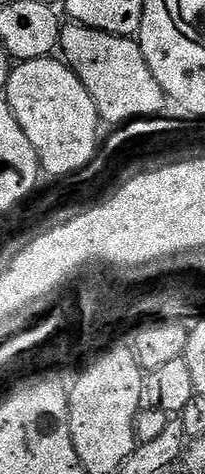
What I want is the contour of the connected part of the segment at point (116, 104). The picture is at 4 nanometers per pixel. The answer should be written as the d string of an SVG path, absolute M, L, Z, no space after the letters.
M69 24L62 29L59 50L60 53L65 53L65 65L77 73L91 100L97 105L97 110L105 110L105 116L100 120L102 123L106 123L109 114L117 114L117 118L128 123L125 114L137 120L141 118L137 110L151 110L156 115L162 109L161 105L166 105L164 92L159 88L151 68L147 68L140 41L117 38L114 34L103 33L102 30Z

